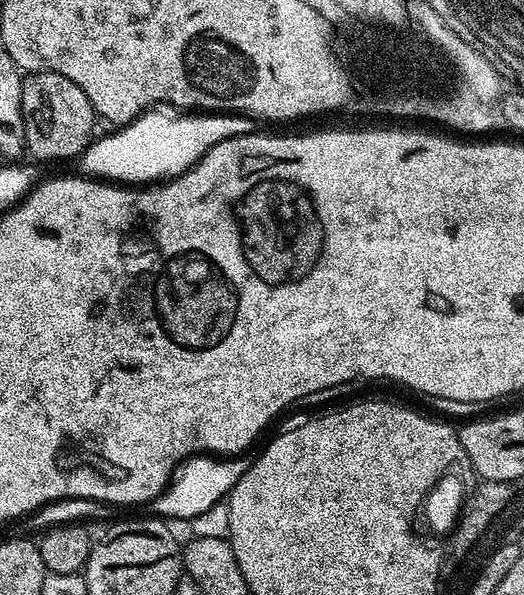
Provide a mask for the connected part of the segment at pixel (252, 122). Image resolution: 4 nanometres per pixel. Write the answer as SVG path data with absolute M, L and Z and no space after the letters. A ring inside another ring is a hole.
M169 110L166 113L165 128L121 126L107 137L94 139L76 161L76 164L78 163L75 168L76 175L83 177L84 180L96 178L106 190L112 189L112 191L168 186L171 180L183 178L183 174L191 170L191 166L195 166L207 156L211 152L211 144L219 142L219 138L237 132L254 132L259 127L256 119L240 114L182 114L177 110Z

